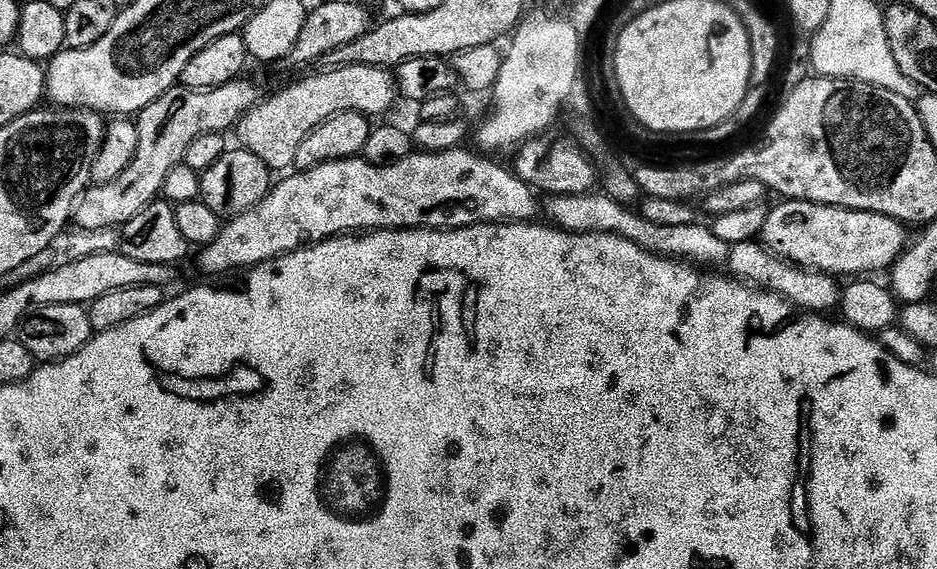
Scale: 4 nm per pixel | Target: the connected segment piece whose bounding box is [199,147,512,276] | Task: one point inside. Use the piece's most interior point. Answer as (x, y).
(342, 197)

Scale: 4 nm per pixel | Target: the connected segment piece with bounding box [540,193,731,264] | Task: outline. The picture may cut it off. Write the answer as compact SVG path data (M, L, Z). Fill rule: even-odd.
M547 193L540 202L541 211L549 217L549 221L565 231L588 233L608 232L612 235L622 235L637 245L655 252L656 255L664 255L669 258L704 258L714 264L723 261L725 254L731 251L731 245L723 242L712 232L709 225L702 222L687 224L686 226L658 226L648 219L636 213L633 209L623 206L619 201L613 200L609 195L594 196L585 195L559 195ZM552 219L552 220L551 220Z

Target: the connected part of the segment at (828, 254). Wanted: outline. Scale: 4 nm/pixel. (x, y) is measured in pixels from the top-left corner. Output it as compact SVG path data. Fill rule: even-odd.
M785 199L769 211L762 243L768 251L797 267L838 278L846 274L858 276L871 273L870 270L889 269L903 255L898 249L898 236L894 238L894 221L877 212L853 212L826 204L811 204L808 200Z

